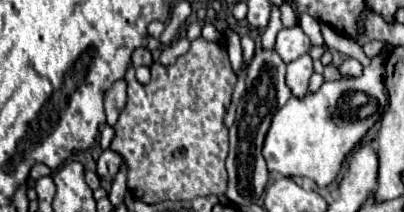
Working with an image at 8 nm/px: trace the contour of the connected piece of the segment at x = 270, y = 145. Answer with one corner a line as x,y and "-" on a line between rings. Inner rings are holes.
384,55
372,57
360,77
326,81
316,93
308,93
302,99
290,97
288,103
274,115
264,139
262,155
270,173
282,173
286,177
310,177
320,187
328,187
350,149
354,149
366,131
382,117
386,107
384,87
-
354,97
366,97
354,101

